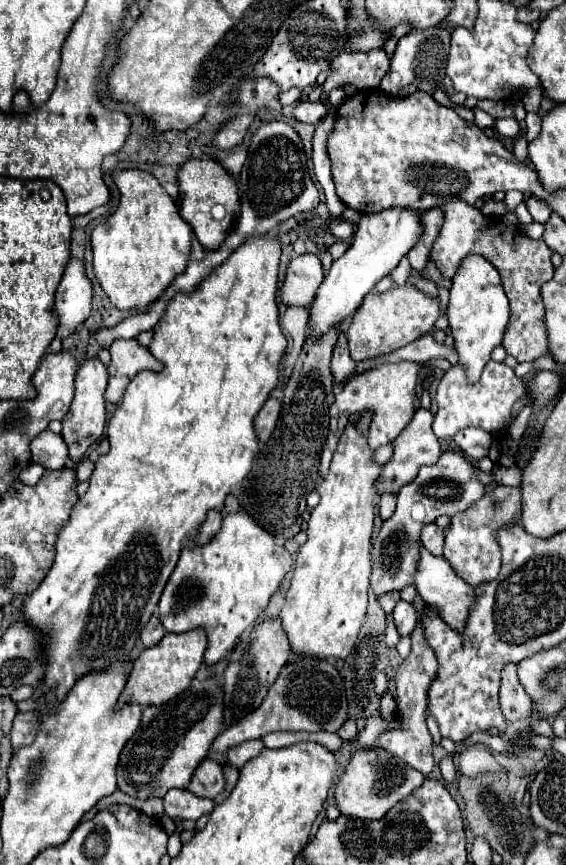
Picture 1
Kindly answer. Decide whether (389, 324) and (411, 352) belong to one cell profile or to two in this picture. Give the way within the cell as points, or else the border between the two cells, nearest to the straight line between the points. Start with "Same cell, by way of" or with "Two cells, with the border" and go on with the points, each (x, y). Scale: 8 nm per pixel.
Two cells, with the border (388, 354), (396, 351), (396, 349), (400, 349), (400, 347), (409, 345), (412, 341), (419, 339), (423, 335)

